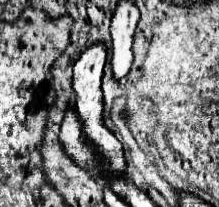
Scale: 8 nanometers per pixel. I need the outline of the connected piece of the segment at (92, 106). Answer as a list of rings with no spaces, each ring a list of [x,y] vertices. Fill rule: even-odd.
[[[97,44],[87,48],[79,60],[75,62],[73,70],[73,92],[75,92],[75,104],[77,104],[77,112],[81,112],[81,120],[85,122],[85,136],[89,136],[89,140],[93,140],[93,144],[97,144],[97,148],[101,148],[101,156],[105,156],[105,164],[109,164],[109,172],[125,172],[127,176],[127,162],[123,156],[123,144],[115,138],[115,134],[105,126],[103,122],[103,92],[101,92],[101,76],[103,76],[103,66],[105,66],[105,46]]]

